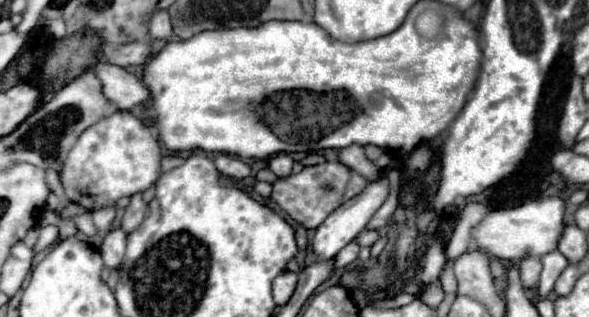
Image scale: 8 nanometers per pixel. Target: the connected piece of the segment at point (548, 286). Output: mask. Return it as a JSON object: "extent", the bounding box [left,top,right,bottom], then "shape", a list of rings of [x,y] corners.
{"extent":[537,251,569,295],"shape":[[[551,251],[551,253],[541,257],[541,263],[543,263],[543,271],[541,271],[541,279],[539,279],[537,291],[541,295],[547,295],[547,293],[553,291],[553,285],[555,285],[557,277],[569,265],[569,261],[567,261],[567,257],[561,251]]]}

